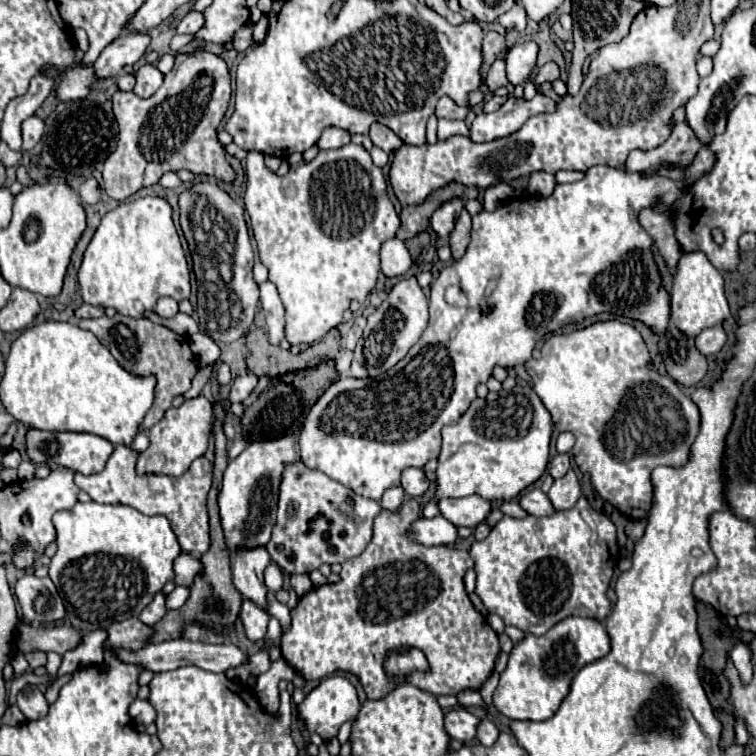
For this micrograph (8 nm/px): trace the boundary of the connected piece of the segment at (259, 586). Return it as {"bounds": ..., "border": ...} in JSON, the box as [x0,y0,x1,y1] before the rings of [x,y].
{"bounds":[231,550,271,610],"border":[[[239,550],[231,560],[233,584],[245,600],[251,600],[257,608],[267,610],[267,586],[263,582],[263,570],[271,564],[267,550]]]}

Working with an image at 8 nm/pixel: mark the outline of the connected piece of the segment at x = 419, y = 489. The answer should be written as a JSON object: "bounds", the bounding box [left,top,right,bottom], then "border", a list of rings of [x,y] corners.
{"bounds":[401,468,429,496],"border":[[[407,468],[401,474],[401,486],[409,496],[421,496],[429,488],[429,480],[421,468]]]}

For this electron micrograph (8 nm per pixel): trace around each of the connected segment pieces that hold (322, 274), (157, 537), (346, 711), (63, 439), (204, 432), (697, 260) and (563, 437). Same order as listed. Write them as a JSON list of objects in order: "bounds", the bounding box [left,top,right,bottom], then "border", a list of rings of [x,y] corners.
[{"bounds":[245,144,401,344],"border":[[[347,144],[343,148],[337,148],[337,150],[321,150],[311,162],[299,166],[297,170],[291,170],[287,174],[287,178],[291,176],[291,182],[285,182],[285,178],[277,176],[275,172],[271,172],[263,162],[263,154],[255,154],[255,152],[249,152],[247,154],[247,164],[245,164],[245,174],[247,174],[247,188],[245,188],[245,208],[251,216],[251,226],[253,226],[253,234],[255,234],[255,242],[257,242],[257,252],[259,252],[259,260],[265,264],[265,268],[269,270],[269,280],[277,286],[277,292],[279,292],[279,298],[283,300],[283,306],[285,306],[285,322],[287,322],[287,340],[291,344],[311,344],[311,342],[317,342],[321,340],[331,328],[339,326],[341,324],[341,318],[343,318],[343,312],[349,308],[349,304],[353,300],[357,300],[359,304],[363,304],[369,296],[369,292],[375,288],[375,282],[377,282],[377,276],[379,276],[379,250],[381,250],[381,244],[389,238],[395,236],[395,232],[399,230],[401,226],[401,220],[393,208],[393,202],[387,194],[387,182],[385,182],[385,176],[383,176],[383,170],[377,168],[373,162],[371,162],[371,156],[365,148],[357,146],[357,144]]]},{"bounds":[49,502,181,632],"border":[[[77,502],[71,510],[57,512],[53,516],[57,530],[57,552],[49,564],[49,578],[55,582],[59,596],[63,598],[67,618],[71,626],[93,632],[107,630],[113,622],[139,616],[153,596],[173,580],[173,560],[179,556],[181,548],[171,530],[171,524],[163,516],[147,516],[139,510],[123,504],[99,504],[99,502]]]},{"bounds":[299,676,359,740],"border":[[[329,676],[299,706],[307,730],[317,732],[323,740],[337,736],[341,724],[359,714],[355,686],[345,676]]]},{"bounds":[25,428,113,474],"border":[[[29,428],[25,450],[27,450],[27,458],[33,464],[43,464],[49,468],[61,466],[61,468],[69,468],[81,474],[97,474],[99,470],[103,470],[107,458],[111,456],[113,444],[107,442],[105,438],[83,434],[83,432],[43,432],[43,430]]]},{"bounds":[137,396,213,476],"border":[[[205,396],[183,402],[179,408],[169,408],[165,416],[149,430],[149,448],[137,458],[137,474],[167,474],[179,476],[183,474],[193,460],[207,452],[209,434],[213,422],[213,406]]]},{"bounds":[671,252,731,336],"border":[[[685,252],[679,260],[677,274],[671,288],[671,322],[687,336],[697,336],[701,330],[721,324],[731,316],[729,304],[723,294],[723,276],[709,262],[703,252]]]},{"bounds":[557,432,575,454],"border":[[[569,432],[559,434],[559,438],[557,438],[557,452],[559,454],[567,454],[567,452],[571,452],[573,444],[575,444],[575,436],[573,434],[569,434]]]}]

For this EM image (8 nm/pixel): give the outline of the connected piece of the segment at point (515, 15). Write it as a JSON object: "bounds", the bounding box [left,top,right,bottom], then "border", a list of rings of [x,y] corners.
{"bounds":[499,4,527,32],"border":[[[515,4],[509,12],[505,12],[505,14],[499,18],[499,24],[501,24],[505,30],[517,30],[517,32],[523,32],[525,26],[527,26],[527,16],[525,16],[523,6]]]}

